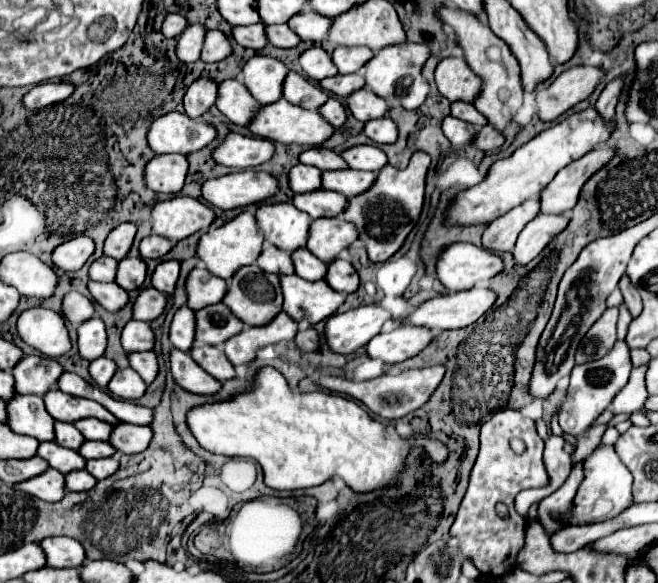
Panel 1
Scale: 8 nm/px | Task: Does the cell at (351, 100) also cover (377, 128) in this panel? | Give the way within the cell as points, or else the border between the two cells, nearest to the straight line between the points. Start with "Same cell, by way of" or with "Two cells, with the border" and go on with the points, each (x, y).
Two cells, with the border (366, 124), (368, 121), (371, 121), (372, 119), (379, 119), (380, 117), (385, 117), (387, 114)

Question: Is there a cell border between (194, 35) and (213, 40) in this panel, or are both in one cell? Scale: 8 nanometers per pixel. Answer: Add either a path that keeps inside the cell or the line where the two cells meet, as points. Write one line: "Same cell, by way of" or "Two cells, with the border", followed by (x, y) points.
Two cells, with the border (200, 60), (201, 48), (204, 42), (204, 35), (207, 30)

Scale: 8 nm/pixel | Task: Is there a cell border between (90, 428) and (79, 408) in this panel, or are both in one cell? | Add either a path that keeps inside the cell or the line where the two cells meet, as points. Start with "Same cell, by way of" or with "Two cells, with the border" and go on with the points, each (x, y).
Two cells, with the border (74, 424), (76, 421), (79, 421), (80, 419), (95, 417), (96, 419), (100, 419), (100, 421), (105, 421), (106, 423), (112, 424), (113, 426)

